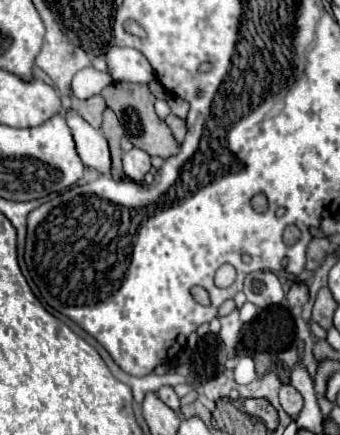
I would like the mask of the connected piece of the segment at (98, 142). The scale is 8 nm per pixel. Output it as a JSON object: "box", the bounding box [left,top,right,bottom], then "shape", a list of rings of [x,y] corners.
{"box":[67,110,111,176],"shape":[[[73,110],[67,114],[67,124],[73,130],[77,154],[83,164],[93,168],[101,176],[111,176],[111,154],[105,136],[99,130],[91,128]]]}

